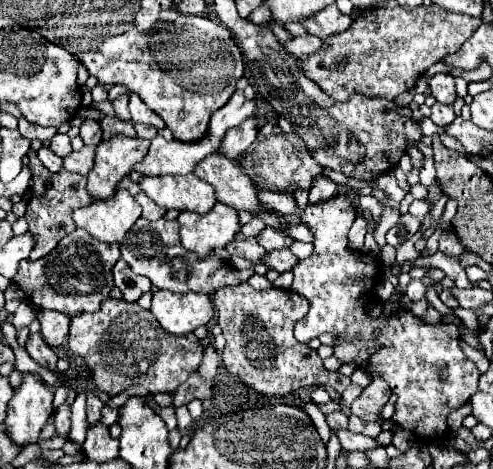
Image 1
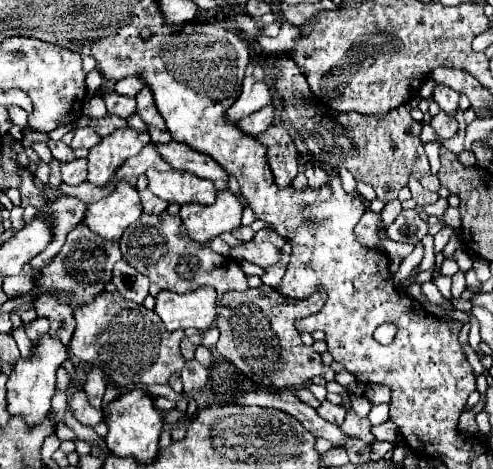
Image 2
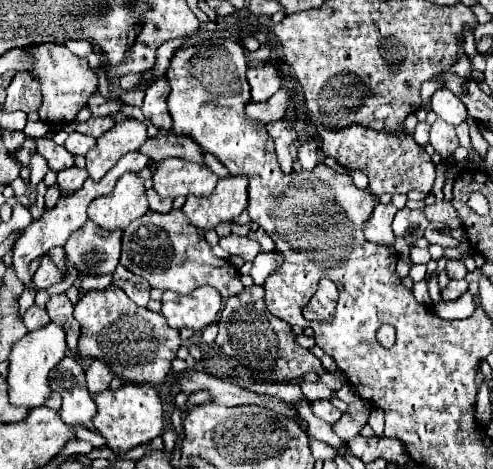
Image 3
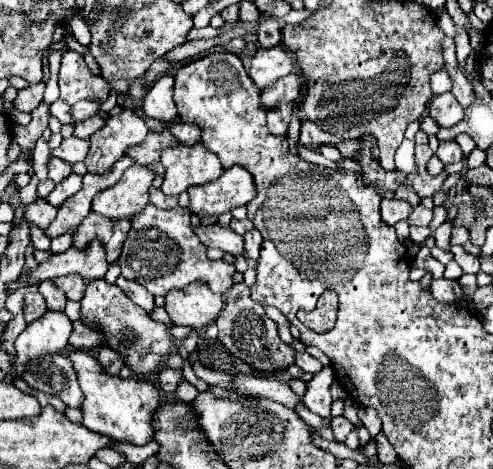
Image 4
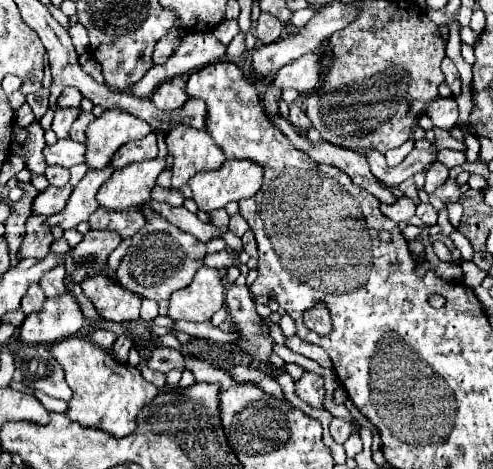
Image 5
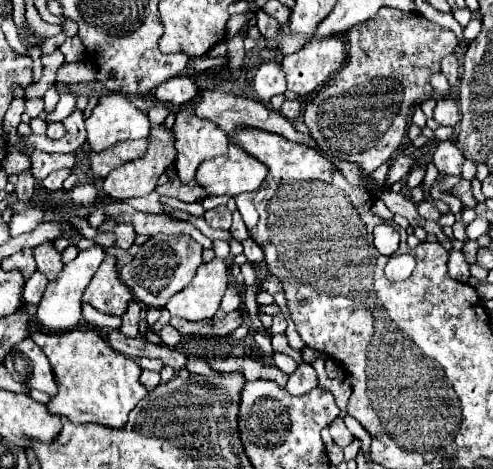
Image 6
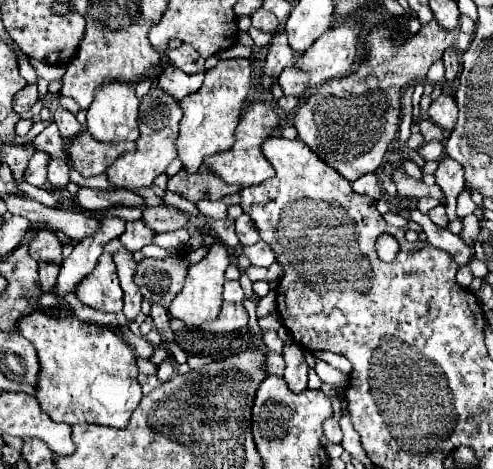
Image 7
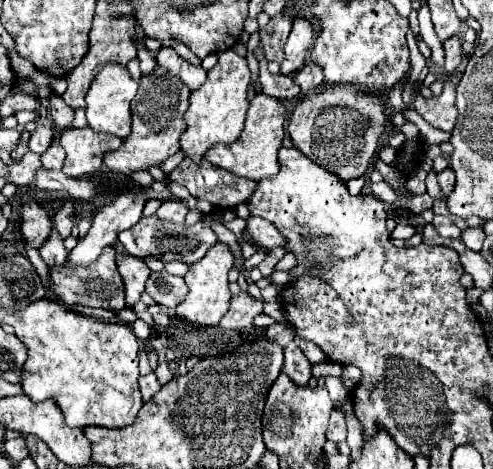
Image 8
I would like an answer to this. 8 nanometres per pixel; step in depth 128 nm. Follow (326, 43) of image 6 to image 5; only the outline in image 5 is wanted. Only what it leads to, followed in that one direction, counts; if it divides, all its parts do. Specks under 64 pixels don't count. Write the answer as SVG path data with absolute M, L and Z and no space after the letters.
M312 50L300 56L300 60L294 60L292 64L280 68L272 84L280 88L290 86L296 88L300 94L310 94L322 76L322 56L324 56L322 50Z

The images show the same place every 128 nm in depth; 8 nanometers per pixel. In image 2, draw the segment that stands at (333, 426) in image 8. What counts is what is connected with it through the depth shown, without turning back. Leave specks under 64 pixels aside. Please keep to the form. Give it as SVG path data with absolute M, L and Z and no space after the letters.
M348 410L344 422L340 424L340 430L342 430L346 436L360 438L360 440L364 440L364 442L368 442L368 444L374 442L374 436L372 436L370 428L372 428L370 420L368 420L368 418L360 418L354 410Z

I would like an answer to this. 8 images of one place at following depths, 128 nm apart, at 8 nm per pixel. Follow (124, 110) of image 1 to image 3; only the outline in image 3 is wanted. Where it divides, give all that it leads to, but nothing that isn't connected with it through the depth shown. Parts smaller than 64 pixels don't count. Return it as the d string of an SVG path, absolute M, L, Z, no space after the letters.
M100 92L92 94L86 108L90 110L92 116L110 116L114 112L120 112L120 108L124 106L120 100L118 100L118 94L112 94L114 100L106 100L104 96L100 96Z

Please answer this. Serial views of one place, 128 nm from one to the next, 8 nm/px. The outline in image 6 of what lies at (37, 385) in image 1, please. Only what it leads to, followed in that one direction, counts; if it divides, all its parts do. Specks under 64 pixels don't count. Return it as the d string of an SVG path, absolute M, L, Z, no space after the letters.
M92 246L92 248L86 248L86 250L80 250L78 256L64 264L60 276L56 276L56 280L52 280L38 304L38 324L48 330L48 332L66 332L66 330L72 330L80 324L82 320L82 292L86 290L88 282L92 280L94 272L98 270L100 262L104 260L104 250L100 246Z

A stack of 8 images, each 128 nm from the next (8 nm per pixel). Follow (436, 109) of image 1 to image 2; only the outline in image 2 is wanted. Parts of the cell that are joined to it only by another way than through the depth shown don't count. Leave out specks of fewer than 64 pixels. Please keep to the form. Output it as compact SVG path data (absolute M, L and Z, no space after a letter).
M440 112L438 116L434 116L432 122L430 122L430 126L434 128L438 140L452 138L452 136L456 136L456 132L458 132L458 122L456 122L456 118L452 118L452 116L444 114L444 112Z

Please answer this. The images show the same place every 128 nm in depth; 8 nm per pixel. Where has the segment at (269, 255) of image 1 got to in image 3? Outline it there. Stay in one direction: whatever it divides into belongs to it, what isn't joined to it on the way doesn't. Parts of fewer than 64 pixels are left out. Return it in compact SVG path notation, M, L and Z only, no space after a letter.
M228 234L224 238L220 238L218 242L228 254L240 256L244 262L252 262L258 254L258 242L244 238L244 236L236 236L236 234Z

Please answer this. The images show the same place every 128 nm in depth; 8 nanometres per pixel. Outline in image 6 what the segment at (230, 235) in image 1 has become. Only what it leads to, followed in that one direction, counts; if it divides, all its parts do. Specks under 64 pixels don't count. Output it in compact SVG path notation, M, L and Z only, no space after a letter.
M230 144L226 156L204 160L196 172L196 180L206 188L208 196L238 196L260 188L268 168L240 146Z

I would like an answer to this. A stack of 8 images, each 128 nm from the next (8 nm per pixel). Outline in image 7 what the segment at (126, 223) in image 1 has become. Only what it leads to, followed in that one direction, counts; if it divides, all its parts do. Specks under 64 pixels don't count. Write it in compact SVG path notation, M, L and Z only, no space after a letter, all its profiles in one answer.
M156 84L150 88L150 92L140 100L138 108L138 126L140 126L140 138L136 140L136 150L124 152L120 160L114 160L112 166L108 166L108 180L114 188L146 188L154 182L158 174L164 172L164 168L176 158L176 138L178 138L178 122L182 118L182 108L178 100L172 100L168 92L158 88Z

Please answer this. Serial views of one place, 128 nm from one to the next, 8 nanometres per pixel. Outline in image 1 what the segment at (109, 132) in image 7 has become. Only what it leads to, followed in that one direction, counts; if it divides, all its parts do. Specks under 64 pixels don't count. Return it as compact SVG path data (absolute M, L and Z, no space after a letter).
M114 136L110 140L102 140L96 146L94 168L88 174L88 194L94 200L112 198L116 192L116 184L130 174L132 166L140 162L148 152L150 140Z

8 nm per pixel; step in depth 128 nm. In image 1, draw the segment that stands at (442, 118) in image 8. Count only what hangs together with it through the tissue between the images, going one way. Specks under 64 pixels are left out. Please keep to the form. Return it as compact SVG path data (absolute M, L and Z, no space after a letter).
M436 74L436 76L432 76L430 90L432 90L432 96L438 102L442 102L442 104L452 104L456 100L454 78L450 74Z

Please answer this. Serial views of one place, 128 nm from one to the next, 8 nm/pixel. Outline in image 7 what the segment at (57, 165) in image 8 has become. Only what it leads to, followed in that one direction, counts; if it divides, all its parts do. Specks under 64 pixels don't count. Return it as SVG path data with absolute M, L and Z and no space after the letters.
M50 158L50 162L48 162L48 182L56 188L64 188L70 182L68 164L64 164L64 160Z

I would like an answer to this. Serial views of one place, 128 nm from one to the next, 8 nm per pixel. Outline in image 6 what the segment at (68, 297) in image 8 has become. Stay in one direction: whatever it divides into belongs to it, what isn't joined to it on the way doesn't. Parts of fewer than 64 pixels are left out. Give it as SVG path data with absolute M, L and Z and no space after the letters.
M106 254L88 288L84 290L82 300L98 312L122 316L132 298L134 296L130 288L120 280L120 274L116 270L116 258L112 254Z

